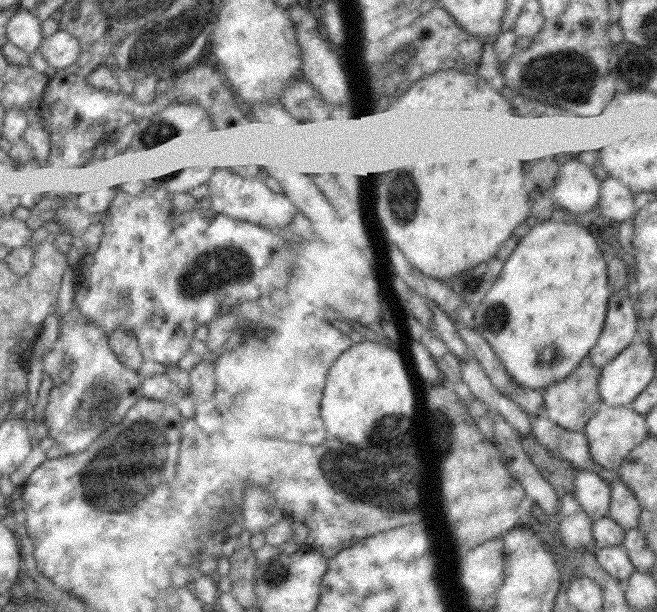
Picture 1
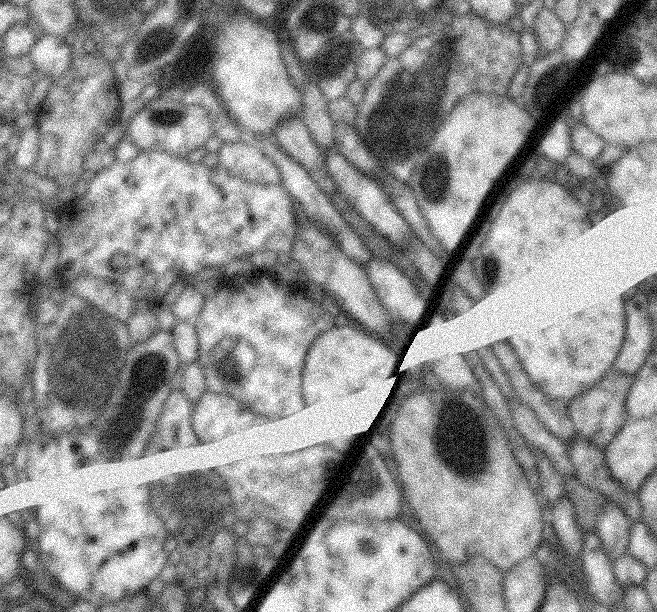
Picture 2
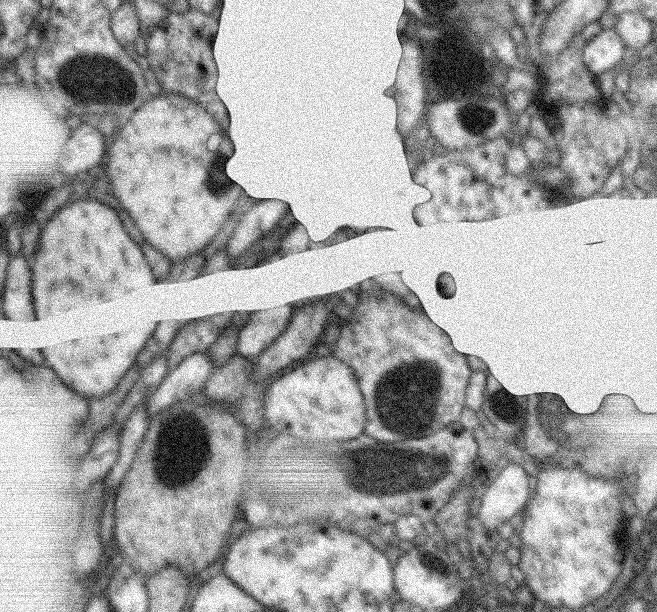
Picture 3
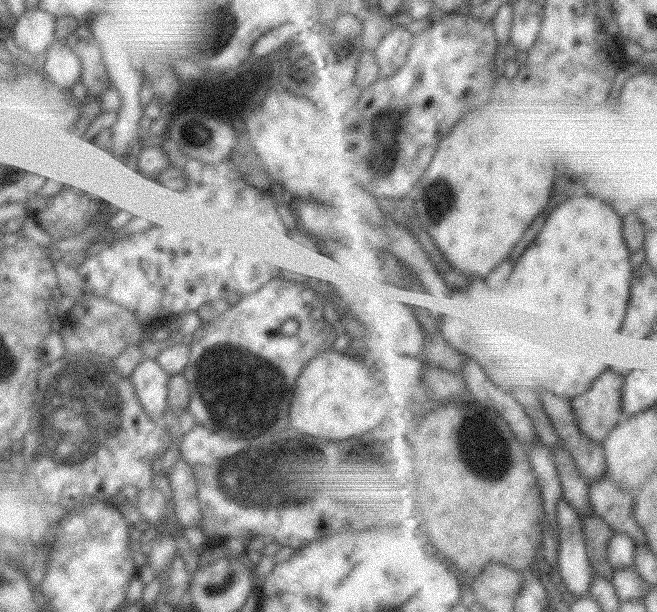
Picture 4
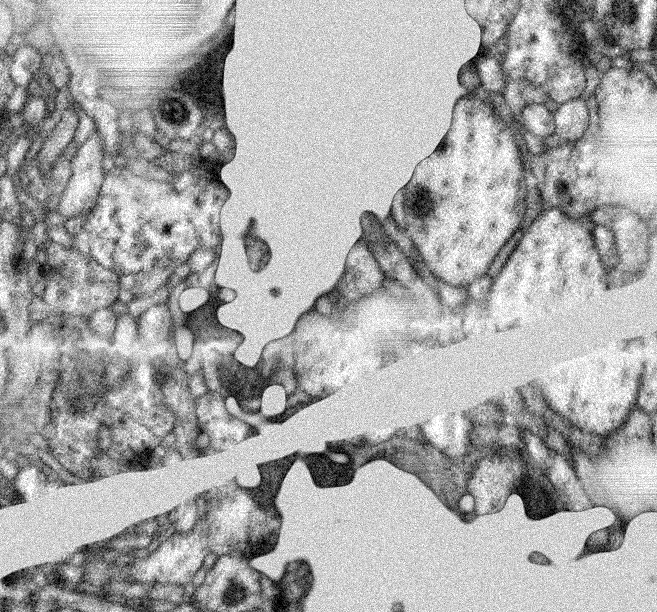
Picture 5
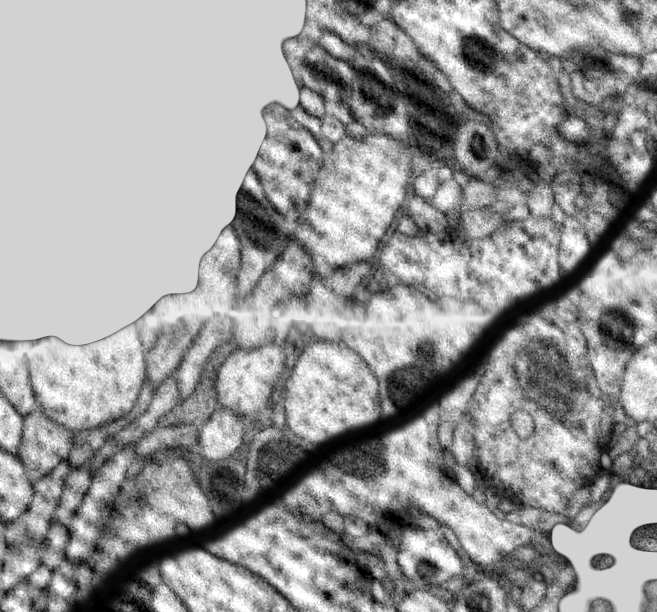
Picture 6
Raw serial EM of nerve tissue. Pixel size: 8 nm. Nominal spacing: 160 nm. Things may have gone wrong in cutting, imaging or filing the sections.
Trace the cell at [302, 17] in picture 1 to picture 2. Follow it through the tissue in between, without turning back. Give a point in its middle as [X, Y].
[315, 115]

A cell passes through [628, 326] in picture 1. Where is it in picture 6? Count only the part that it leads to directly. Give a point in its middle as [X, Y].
[13, 377]

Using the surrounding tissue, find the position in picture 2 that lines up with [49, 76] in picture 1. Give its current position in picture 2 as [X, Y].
[46, 75]

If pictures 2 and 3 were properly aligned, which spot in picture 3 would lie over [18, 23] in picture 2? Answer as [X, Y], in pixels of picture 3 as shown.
[634, 9]

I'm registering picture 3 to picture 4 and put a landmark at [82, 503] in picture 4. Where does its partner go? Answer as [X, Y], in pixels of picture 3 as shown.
[574, 494]

